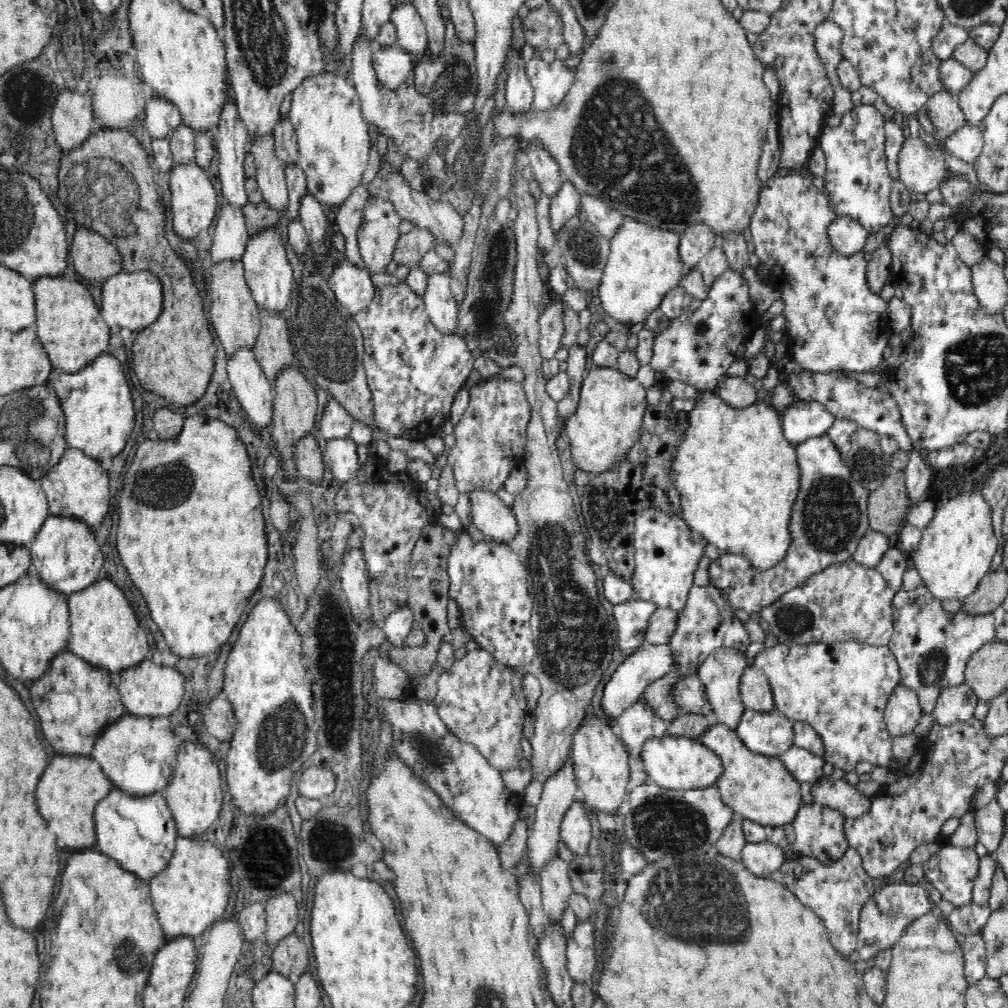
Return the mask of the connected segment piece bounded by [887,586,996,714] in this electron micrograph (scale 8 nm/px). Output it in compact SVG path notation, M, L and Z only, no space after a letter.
M926 586L916 590L898 590L892 600L893 635L887 644L900 665L900 684L917 692L922 714L930 714L940 691L965 682L965 668L974 652L996 640L993 614L970 616L944 610L943 602L930 594Z

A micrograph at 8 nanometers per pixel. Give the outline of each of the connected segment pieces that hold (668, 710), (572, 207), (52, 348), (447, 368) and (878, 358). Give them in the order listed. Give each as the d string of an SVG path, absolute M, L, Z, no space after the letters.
M673 668L666 676L649 684L641 696L641 700L667 724L679 716L677 704L673 702L673 695L670 695L670 688L673 687L674 680L678 680L678 676L682 675L684 673Z
M564 179L562 188L556 196L552 196L550 203L550 224L554 234L564 228L564 224L580 212L580 195L577 188Z
M38 276L33 279L34 298L36 298L36 334L49 356L51 366L65 374L82 371L93 363L96 356L108 350L110 328L102 318L92 293L86 285L70 282L57 276Z
M400 282L396 286L382 286L382 288L375 288L374 298L370 301L370 304L363 308L359 313L352 316L360 327L361 333L363 334L363 345L365 351L363 352L363 367L367 374L367 383L373 396L373 422L375 426L380 430L384 430L388 436L392 438L404 438L404 440L413 440L423 442L428 436L434 436L438 434L443 428L444 423L450 418L450 408L452 408L452 402L456 398L456 393L462 389L465 382L470 376L473 364L475 361L472 356L471 350L468 348L466 342L461 342L458 336L444 335L444 333L436 325L430 321L428 312L426 312L423 297L415 294L411 290L411 286L406 282Z
M785 172L782 176L781 173L775 174L766 184L761 186L759 192L759 201L749 224L753 240L751 249L756 253L761 264L764 264L768 269L774 268L774 266L780 266L783 273L786 274L785 280L782 280L782 284L780 284L780 292L782 292L781 299L785 302L783 310L784 318L786 319L785 330L788 330L788 338L790 338L787 344L788 348L792 348L793 358L796 358L801 368L810 373L826 373L840 370L872 372L872 369L882 362L884 348L886 348L888 339L894 333L894 330L890 328L887 321L887 308L889 303L884 301L880 295L872 293L872 289L868 287L867 264L869 261L864 260L864 252L857 252L852 256L846 256L832 247L832 243L828 239L828 226L832 224L833 220L836 220L836 217L837 214L830 207L828 197L812 184L812 178L809 174L806 172L795 174L787 174Z

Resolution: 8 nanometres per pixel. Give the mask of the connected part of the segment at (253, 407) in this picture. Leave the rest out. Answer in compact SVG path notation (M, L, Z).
M240 348L233 356L227 356L226 368L244 414L258 427L270 428L274 408L273 386L263 374L254 351Z

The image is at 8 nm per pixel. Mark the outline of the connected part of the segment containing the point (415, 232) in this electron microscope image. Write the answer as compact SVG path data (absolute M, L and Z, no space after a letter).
M415 227L407 234L400 234L398 237L392 260L404 265L420 261L426 252L434 249L434 245L437 243L437 238L434 238L427 228Z

